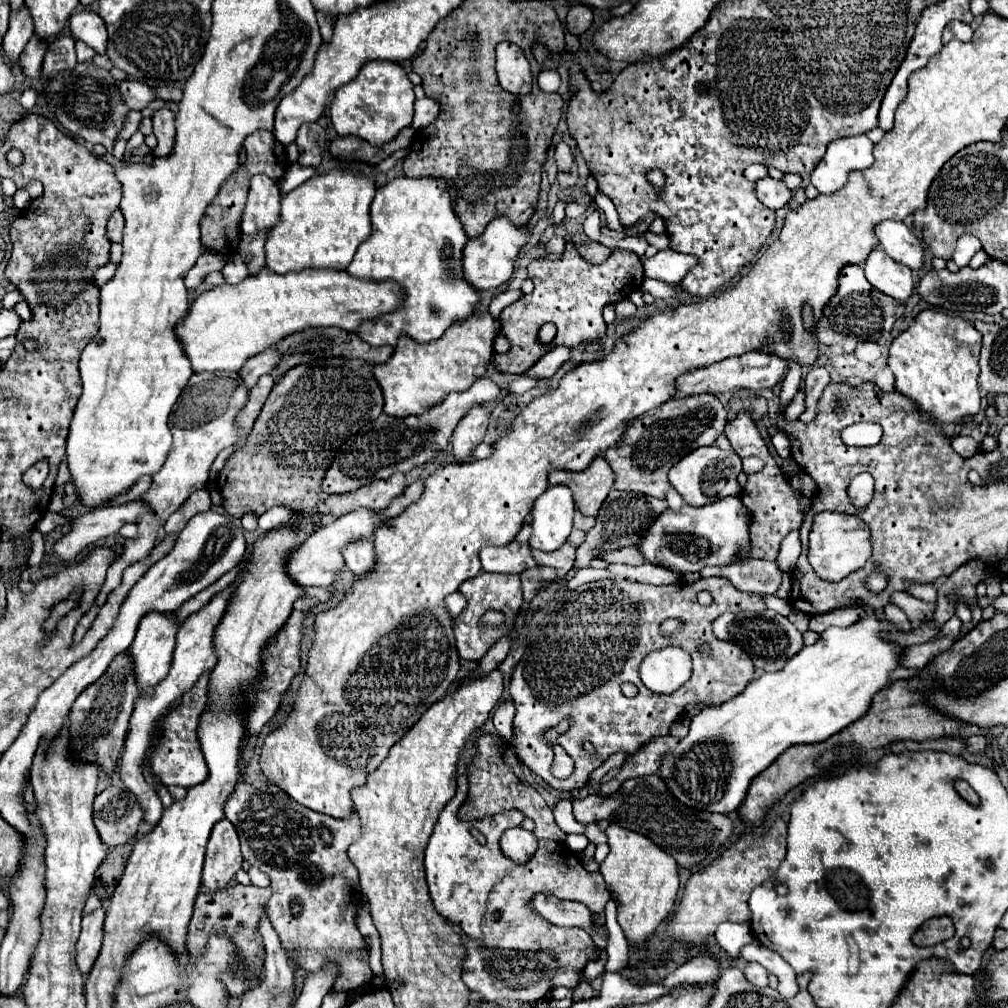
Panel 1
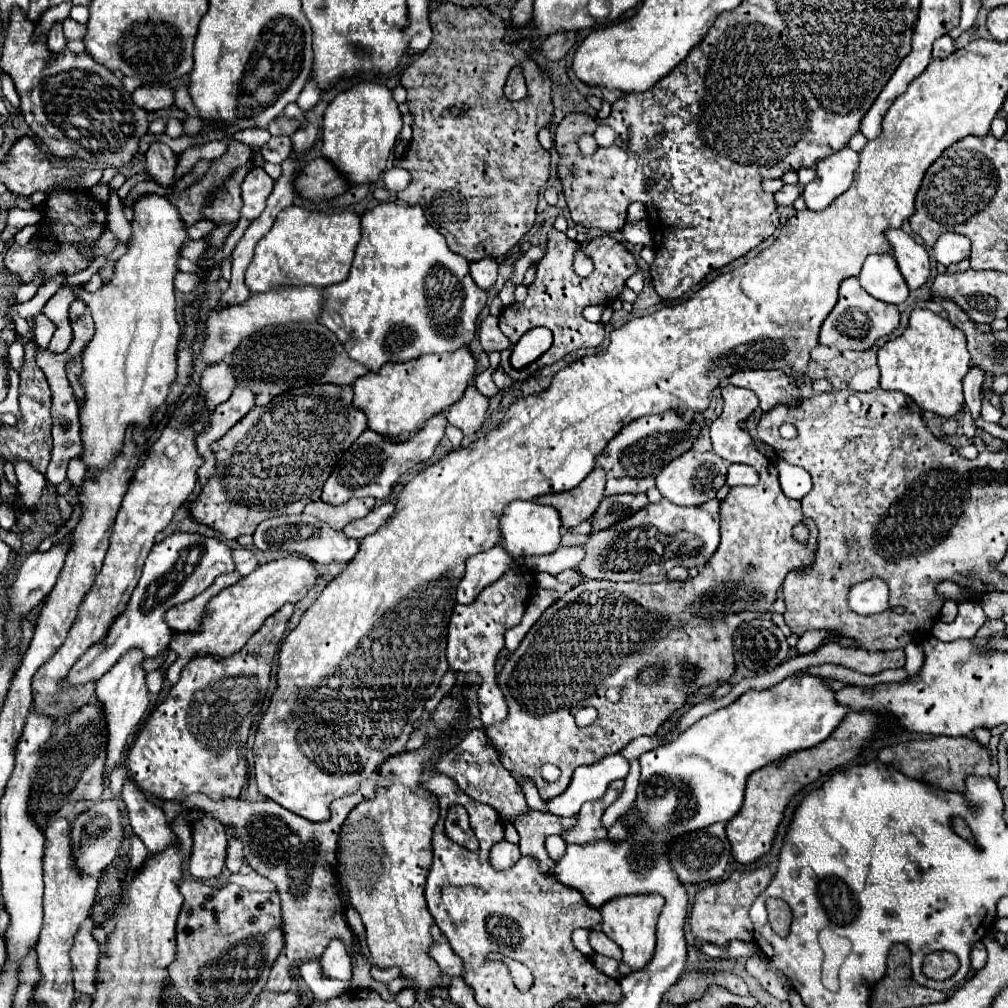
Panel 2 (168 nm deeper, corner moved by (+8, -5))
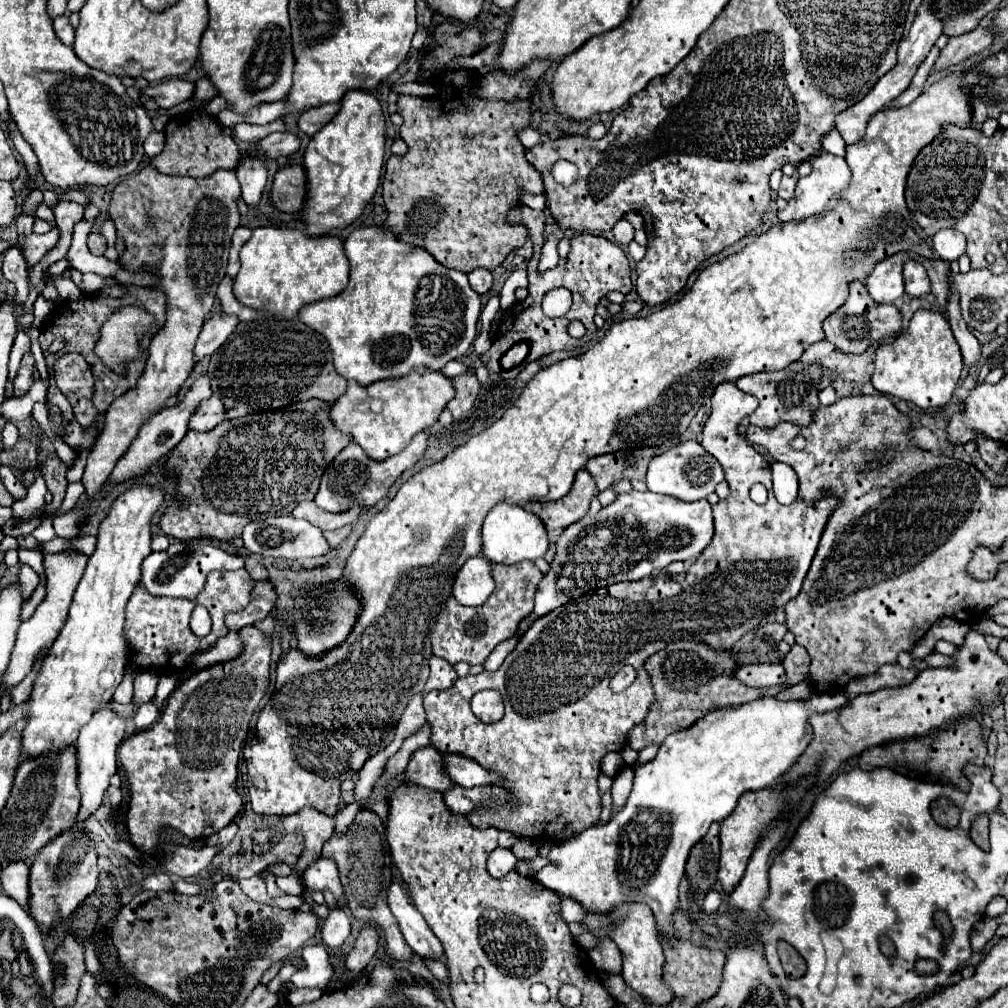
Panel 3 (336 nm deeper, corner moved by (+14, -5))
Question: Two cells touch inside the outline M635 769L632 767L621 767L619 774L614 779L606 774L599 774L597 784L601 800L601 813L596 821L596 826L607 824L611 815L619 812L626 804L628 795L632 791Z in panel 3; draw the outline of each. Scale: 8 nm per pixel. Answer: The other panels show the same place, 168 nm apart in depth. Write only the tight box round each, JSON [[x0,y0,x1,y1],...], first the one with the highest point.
[[611,767,635,815],[595,773,613,826]]

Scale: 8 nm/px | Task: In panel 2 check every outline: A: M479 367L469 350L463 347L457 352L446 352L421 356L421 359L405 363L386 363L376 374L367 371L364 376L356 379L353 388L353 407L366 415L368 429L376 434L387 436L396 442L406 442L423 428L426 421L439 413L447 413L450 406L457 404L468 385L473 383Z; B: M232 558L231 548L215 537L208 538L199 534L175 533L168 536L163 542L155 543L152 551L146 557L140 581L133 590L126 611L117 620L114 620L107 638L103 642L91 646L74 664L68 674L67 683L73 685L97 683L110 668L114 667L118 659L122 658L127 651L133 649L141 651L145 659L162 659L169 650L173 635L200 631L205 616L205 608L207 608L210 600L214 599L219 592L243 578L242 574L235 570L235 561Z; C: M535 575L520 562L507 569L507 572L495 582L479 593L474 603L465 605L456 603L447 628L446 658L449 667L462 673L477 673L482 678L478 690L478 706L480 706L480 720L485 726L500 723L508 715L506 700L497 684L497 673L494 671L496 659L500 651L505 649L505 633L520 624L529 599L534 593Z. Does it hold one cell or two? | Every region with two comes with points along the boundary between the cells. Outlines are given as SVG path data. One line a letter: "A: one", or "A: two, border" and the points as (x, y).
A: one
B: two, border (234, 570), (221, 573), (194, 598), (173, 605), (165, 612), (163, 620), (173, 634)
C: one

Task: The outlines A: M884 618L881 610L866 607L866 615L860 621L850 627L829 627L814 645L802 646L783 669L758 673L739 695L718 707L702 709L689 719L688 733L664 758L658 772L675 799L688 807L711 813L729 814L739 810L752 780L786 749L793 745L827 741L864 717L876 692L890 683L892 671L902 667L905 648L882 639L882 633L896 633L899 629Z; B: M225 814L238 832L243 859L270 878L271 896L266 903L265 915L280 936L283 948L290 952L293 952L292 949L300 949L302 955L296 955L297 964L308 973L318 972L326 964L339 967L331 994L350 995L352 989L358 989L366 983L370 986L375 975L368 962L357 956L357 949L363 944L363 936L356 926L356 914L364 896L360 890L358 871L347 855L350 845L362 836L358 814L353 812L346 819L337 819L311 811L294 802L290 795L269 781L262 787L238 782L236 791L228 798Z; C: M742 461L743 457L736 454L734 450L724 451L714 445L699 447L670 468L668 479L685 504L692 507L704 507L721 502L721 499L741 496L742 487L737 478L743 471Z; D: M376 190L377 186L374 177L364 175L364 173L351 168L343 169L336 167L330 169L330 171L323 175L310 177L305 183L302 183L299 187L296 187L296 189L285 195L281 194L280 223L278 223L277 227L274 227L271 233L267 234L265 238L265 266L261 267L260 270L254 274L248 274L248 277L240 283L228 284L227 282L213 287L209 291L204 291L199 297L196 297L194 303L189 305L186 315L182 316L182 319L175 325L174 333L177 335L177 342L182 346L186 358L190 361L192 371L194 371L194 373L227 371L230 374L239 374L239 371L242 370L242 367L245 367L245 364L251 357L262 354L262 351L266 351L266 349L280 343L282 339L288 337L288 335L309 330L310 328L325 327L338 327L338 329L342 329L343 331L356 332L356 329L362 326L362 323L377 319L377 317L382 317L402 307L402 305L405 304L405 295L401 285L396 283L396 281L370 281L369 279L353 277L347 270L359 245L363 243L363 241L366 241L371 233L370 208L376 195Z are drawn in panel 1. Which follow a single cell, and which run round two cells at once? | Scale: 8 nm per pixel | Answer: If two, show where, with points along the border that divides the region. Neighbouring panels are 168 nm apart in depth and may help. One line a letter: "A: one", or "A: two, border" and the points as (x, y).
A: one
B: one
C: one
D: two, border (264, 266), (278, 273), (309, 267), (346, 270)

